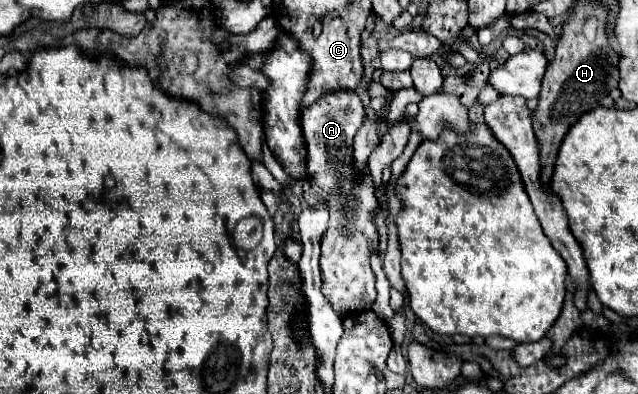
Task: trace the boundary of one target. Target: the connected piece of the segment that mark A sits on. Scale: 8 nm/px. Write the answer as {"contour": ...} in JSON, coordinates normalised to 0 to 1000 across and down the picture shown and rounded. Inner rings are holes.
{"contour":[[[534,231],[525,241],[506,246],[503,256],[484,266],[472,287],[472,322],[475,322],[478,373],[481,373],[481,449],[475,454],[475,505],[481,510],[484,525],[509,520],[516,530],[516,576],[503,602],[500,673],[503,673],[503,703],[506,703],[503,739],[528,794],[578,789],[591,754],[588,693],[582,683],[582,642],[594,642],[594,591],[585,561],[585,536],[594,525],[594,515],[588,500],[588,475],[585,475],[578,424],[569,429],[569,444],[556,449],[553,393],[550,393],[553,348],[569,312],[572,312],[572,272],[556,231]]]}

